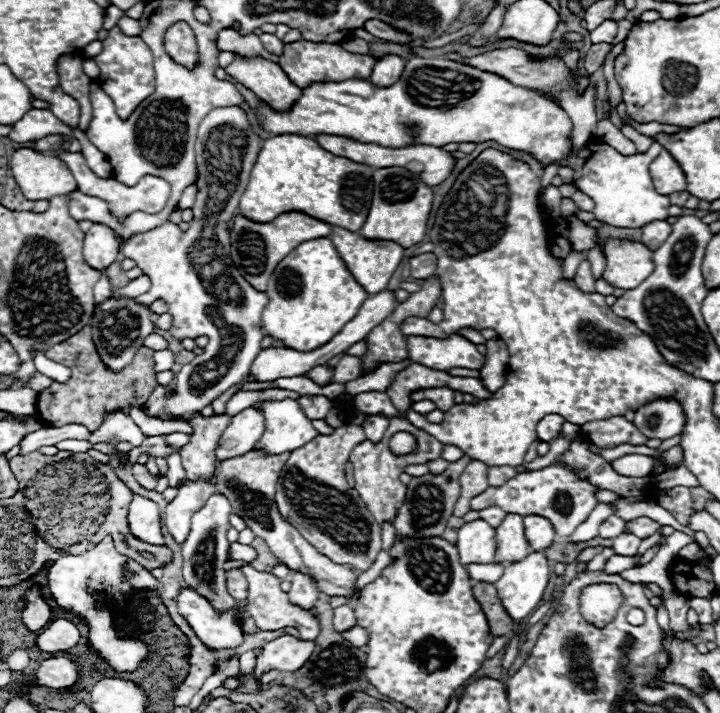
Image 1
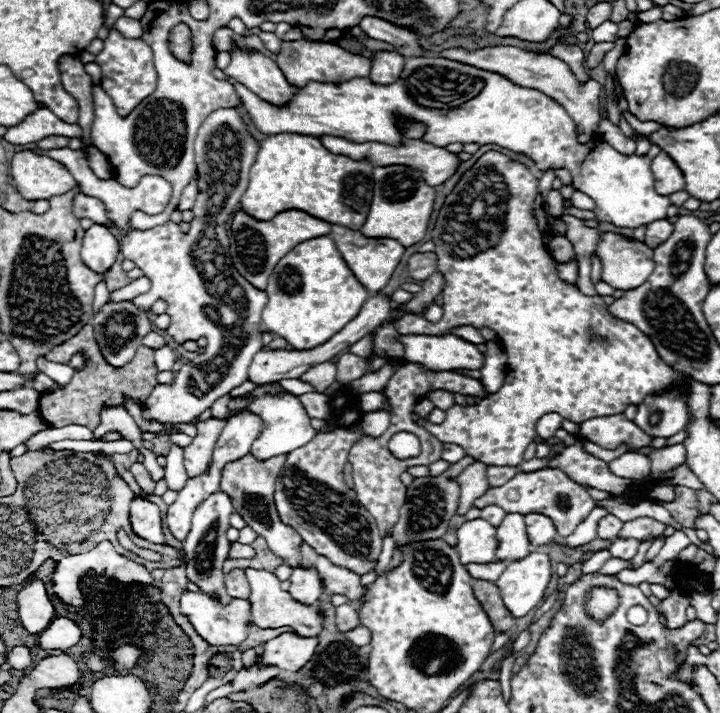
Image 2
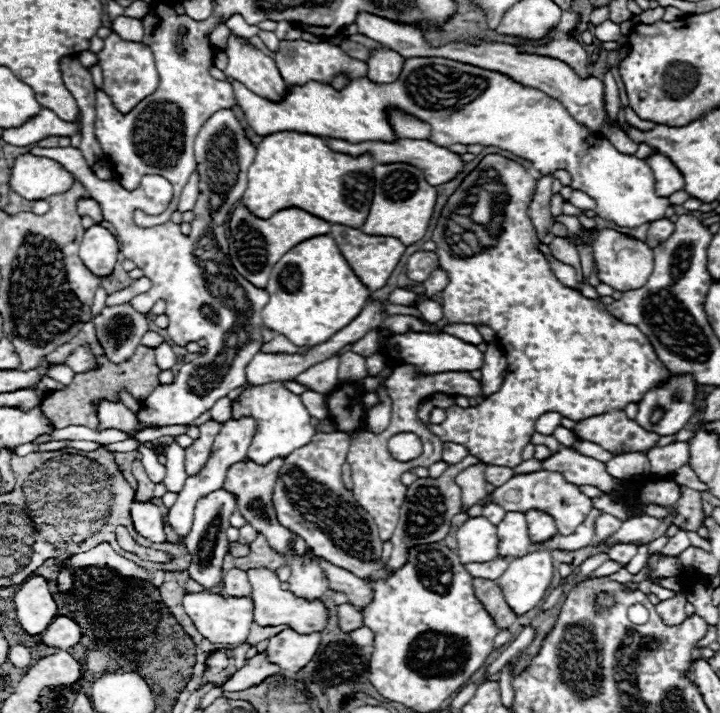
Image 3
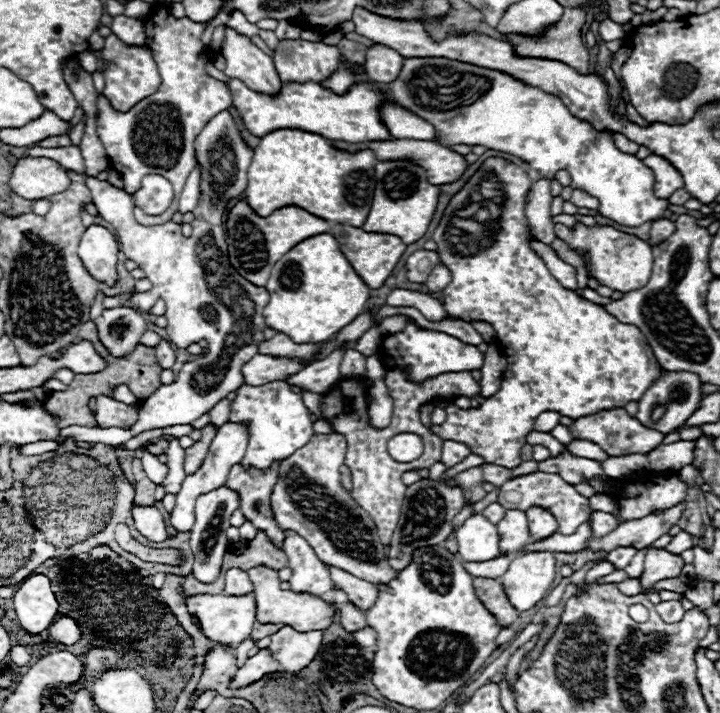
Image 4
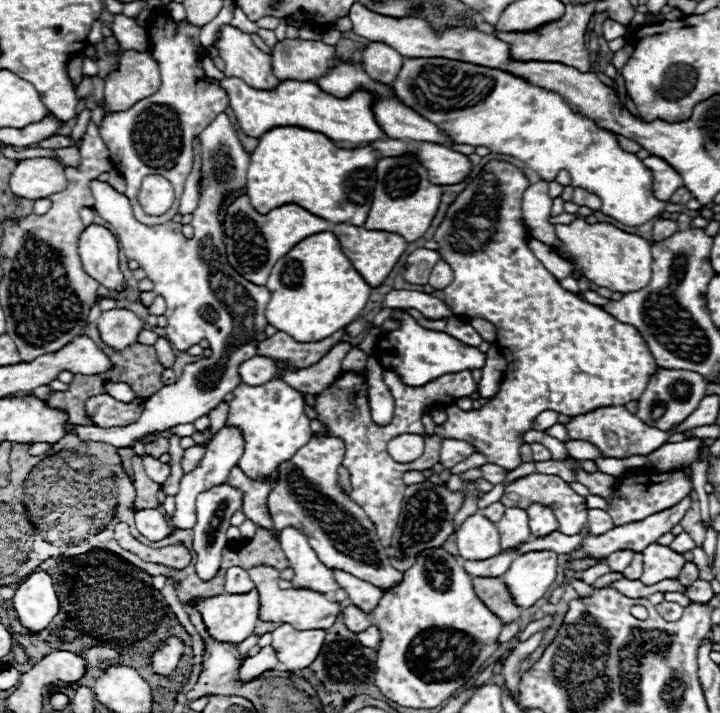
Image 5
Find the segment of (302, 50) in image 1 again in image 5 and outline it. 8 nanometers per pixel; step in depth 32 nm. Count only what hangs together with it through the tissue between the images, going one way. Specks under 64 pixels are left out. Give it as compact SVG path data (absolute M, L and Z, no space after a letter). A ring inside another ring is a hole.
M282 40L272 48L272 66L280 80L318 80L336 66L336 48L312 40Z

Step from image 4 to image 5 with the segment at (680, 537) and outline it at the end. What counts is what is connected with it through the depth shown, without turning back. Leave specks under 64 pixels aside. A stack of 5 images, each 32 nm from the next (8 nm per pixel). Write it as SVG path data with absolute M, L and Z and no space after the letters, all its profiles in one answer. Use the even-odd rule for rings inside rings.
M680 532L672 540L672 544L668 544L668 548L672 548L674 552L688 552L688 550L692 550L692 536L686 532Z

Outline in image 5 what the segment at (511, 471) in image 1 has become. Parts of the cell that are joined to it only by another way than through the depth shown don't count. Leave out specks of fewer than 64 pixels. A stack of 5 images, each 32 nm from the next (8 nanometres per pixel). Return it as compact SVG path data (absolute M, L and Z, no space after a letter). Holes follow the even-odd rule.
M484 464L484 466L480 466L480 470L482 470L482 478L494 486L502 484L506 480L506 474L508 474L504 468L500 468L496 464Z

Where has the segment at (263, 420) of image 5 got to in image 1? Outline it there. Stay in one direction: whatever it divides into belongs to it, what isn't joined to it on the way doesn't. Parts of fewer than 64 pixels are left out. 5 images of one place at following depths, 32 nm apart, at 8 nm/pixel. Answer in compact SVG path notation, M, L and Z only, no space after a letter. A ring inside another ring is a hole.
M296 400L258 402L256 406L262 406L266 414L266 432L254 448L264 448L270 454L282 454L304 446L320 434L312 422L304 418Z

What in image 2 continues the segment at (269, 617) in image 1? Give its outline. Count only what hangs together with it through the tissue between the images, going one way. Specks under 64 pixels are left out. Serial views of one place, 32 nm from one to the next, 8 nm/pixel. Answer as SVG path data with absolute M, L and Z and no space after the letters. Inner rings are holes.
M246 568L246 578L250 582L250 614L252 614L252 622L260 628L280 628L280 626L290 626L294 628L300 636L310 638L310 636L318 636L322 630L322 618L316 606L302 606L298 602L294 602L290 598L288 592L280 590L280 580L268 572L268 570L254 570L254 568Z

